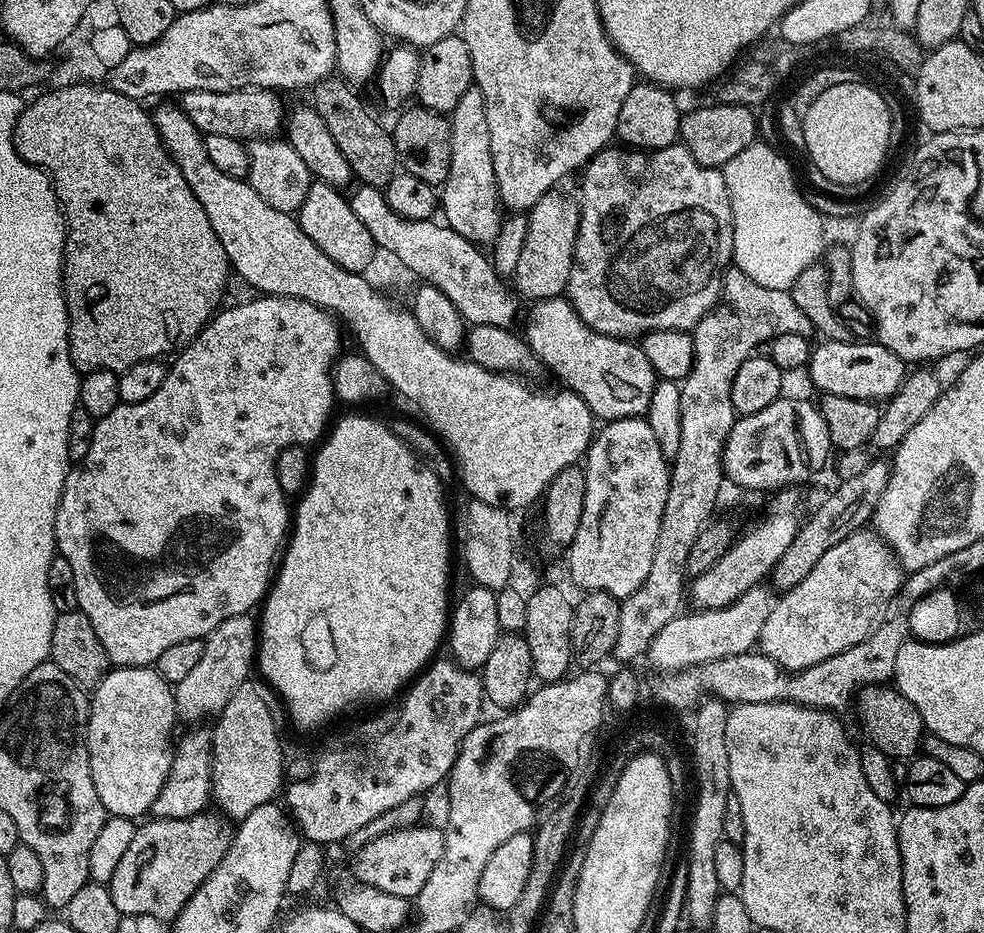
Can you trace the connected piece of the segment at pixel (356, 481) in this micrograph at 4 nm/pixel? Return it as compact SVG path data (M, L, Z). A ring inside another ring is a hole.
M344 416L338 420L331 425L326 439L319 445L320 453L317 456L315 453L311 461L310 483L299 497L300 505L297 508L295 505L294 527L291 529L282 563L275 573L274 583L263 601L264 617L261 615L258 620L258 672L259 668L261 672L259 675L276 692L282 701L282 708L284 704L285 710L288 711L289 718L304 732L326 727L331 720L346 715L351 708L360 708L363 704L380 706L391 701L388 700L391 696L399 697L409 681L419 676L437 655L436 647L439 644L441 647L450 624L448 555L452 550L454 552L454 540L450 535L448 508L444 505L445 485L436 477L434 470L430 470L428 463L421 460L404 441L393 434L387 423L371 420L368 416Z

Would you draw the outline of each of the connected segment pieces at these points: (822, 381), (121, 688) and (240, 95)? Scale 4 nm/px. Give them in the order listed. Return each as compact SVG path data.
M824 340L817 343L812 350L812 357L808 359L806 373L812 379L814 387L824 396L841 396L855 400L870 400L873 402L887 402L892 395L902 386L906 375L906 362L894 354L894 350L886 350L879 342L872 344L856 344L857 342L834 342Z
M113 667L96 683L96 687L91 689L86 733L90 778L94 778L94 790L98 790L98 798L108 816L140 818L151 813L154 798L158 798L158 790L162 790L170 774L174 747L172 731L175 730L176 724L178 725L178 717L173 685L166 683L156 672L155 667Z
M239 88L233 92L186 92L179 97L178 104L199 132L226 134L230 138L272 138L286 124L286 108L284 112L284 104L276 96L279 95L271 88Z

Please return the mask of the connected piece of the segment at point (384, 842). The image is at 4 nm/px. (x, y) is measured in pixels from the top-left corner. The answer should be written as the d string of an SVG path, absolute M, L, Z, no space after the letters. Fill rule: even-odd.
M405 827L385 832L366 842L351 857L351 875L365 883L366 886L377 887L388 894L415 898L426 886L426 878L430 878L430 870L438 866L438 858L442 858L444 849L444 828Z

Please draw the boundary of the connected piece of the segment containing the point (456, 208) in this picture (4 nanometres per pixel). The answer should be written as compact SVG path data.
M473 86L466 90L466 94L462 94L458 106L454 106L454 110L450 114L450 123L452 125L450 130L450 150L452 151L450 154L450 174L442 185L442 191L438 196L438 204L442 209L442 220L449 228L462 234L462 238L481 246L488 246L492 244L499 233L502 223L502 215L500 216L502 205L494 178L494 158L490 154L490 126L486 122L486 102L482 98L480 88Z

